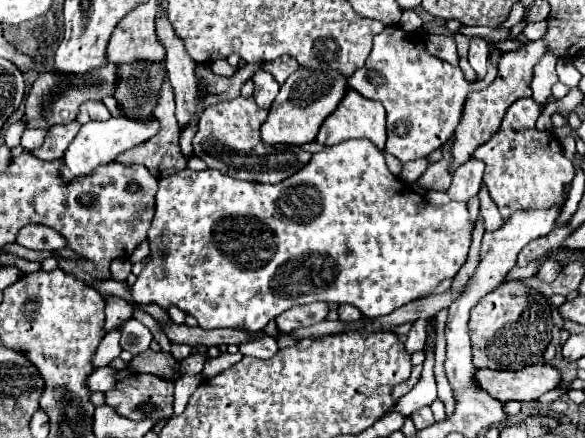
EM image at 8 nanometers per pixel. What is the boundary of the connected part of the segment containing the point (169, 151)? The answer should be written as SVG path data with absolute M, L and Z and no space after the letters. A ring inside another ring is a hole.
M164 76L162 86L160 86L160 92L158 92L156 108L154 108L154 112L160 116L162 130L158 132L158 136L154 136L154 138L148 140L146 144L134 146L130 152L122 152L114 161L122 162L122 164L144 164L156 178L164 178L164 176L170 176L170 174L174 174L174 172L186 168L186 160L184 160L184 156L180 154L180 146L178 146L178 122L176 122L176 116L174 116L176 104L174 104L174 94L172 94L172 92L174 92L174 90L172 90L170 84L168 84L168 76Z

